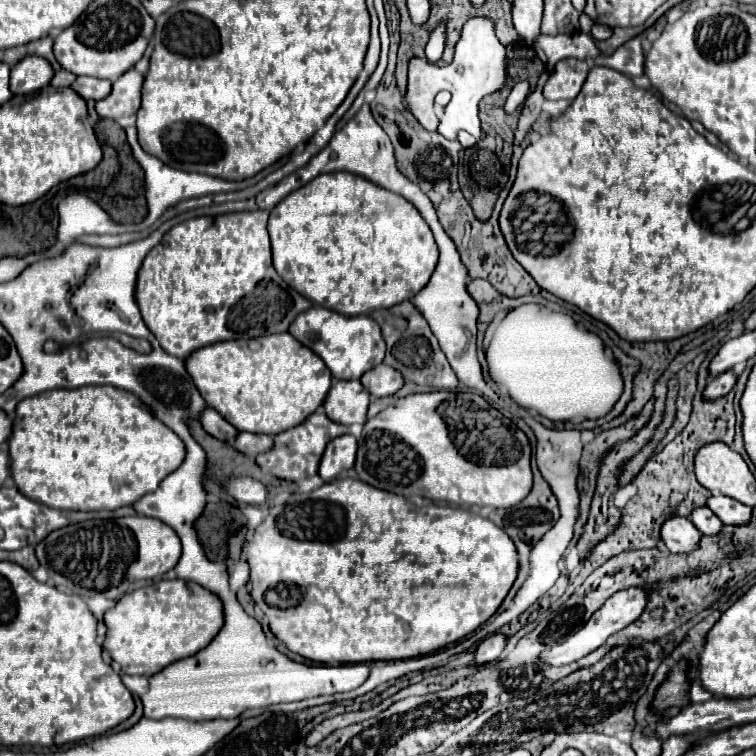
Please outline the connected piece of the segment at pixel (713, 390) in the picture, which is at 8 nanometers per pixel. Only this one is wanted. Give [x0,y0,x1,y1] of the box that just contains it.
[702,372,736,400]

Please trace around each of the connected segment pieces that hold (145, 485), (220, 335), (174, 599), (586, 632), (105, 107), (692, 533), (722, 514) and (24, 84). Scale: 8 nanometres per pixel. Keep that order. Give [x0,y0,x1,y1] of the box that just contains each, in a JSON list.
[[8,386,184,512],[134,212,312,360],[104,580,224,676],[540,588,648,666],[96,70,144,120],[660,516,700,554],[706,494,752,526],[10,56,52,94]]

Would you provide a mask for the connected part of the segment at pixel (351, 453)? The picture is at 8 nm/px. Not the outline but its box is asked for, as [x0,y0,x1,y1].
[318,434,356,482]

